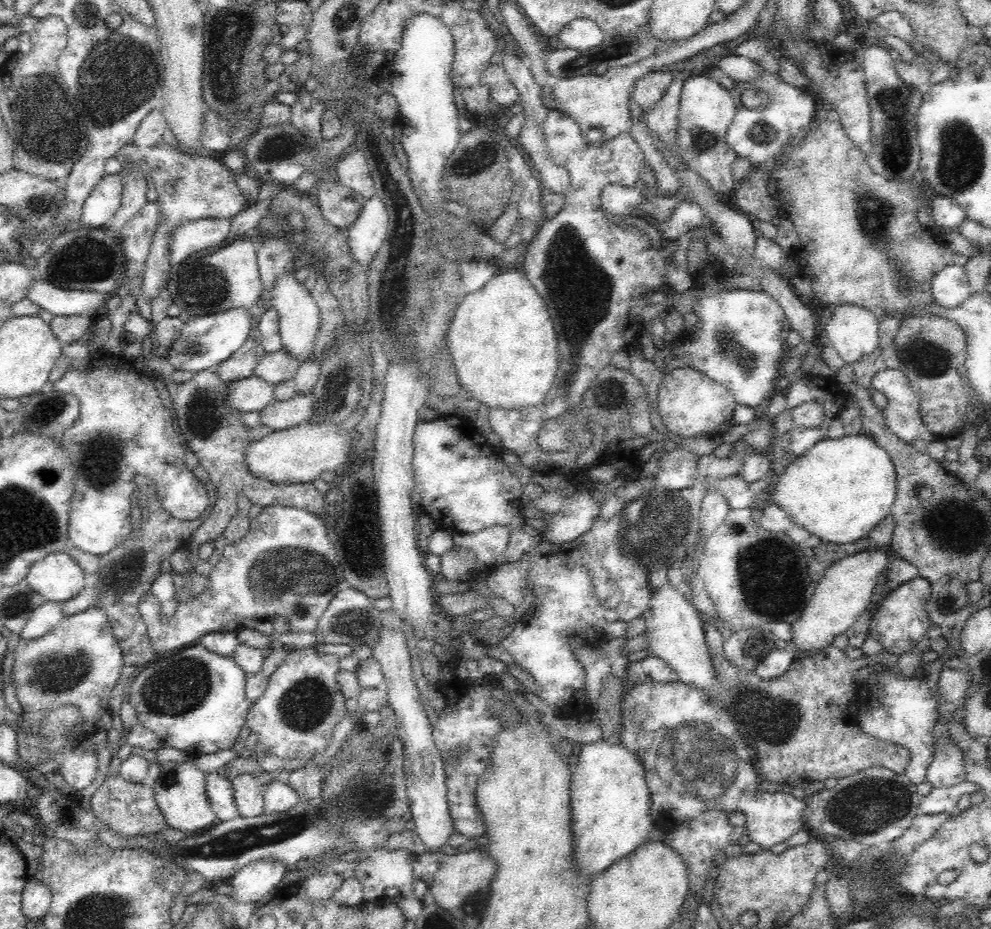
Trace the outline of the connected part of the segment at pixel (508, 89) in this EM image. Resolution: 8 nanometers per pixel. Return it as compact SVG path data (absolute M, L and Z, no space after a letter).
M490 64L482 74L481 84L490 88L490 96L493 104L502 106L513 106L520 104L520 94L511 79L506 75L501 64Z

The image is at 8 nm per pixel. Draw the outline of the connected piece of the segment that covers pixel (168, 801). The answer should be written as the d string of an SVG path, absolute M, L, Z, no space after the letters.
M190 760L185 763L161 761L160 775L151 785L159 811L169 828L190 835L218 822L205 791L205 773L200 772Z

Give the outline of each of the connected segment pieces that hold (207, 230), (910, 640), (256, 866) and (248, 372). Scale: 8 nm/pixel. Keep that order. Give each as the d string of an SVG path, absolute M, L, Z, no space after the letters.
M201 219L182 224L170 240L170 266L178 266L188 256L230 240L230 223L228 219Z
M918 577L891 590L878 606L871 618L867 636L878 639L884 650L897 655L913 652L932 626L926 604L934 589L928 580Z
M272 857L259 858L246 863L230 882L230 896L234 902L254 904L286 883L286 863Z
M254 316L249 335L242 346L226 361L222 361L217 368L218 376L224 382L232 383L241 378L253 375L253 370L260 360L267 354L261 345L261 334L257 322L258 316Z

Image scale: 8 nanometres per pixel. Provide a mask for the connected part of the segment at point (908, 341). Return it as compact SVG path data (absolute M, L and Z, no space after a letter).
M912 314L902 317L900 326L888 347L876 347L870 355L863 356L851 364L854 381L870 394L876 408L884 405L882 394L872 386L876 372L900 369L919 398L923 423L936 438L946 439L957 435L965 424L966 406L973 397L970 385L967 390L960 381L958 370L965 366L966 333L949 318L932 314Z

